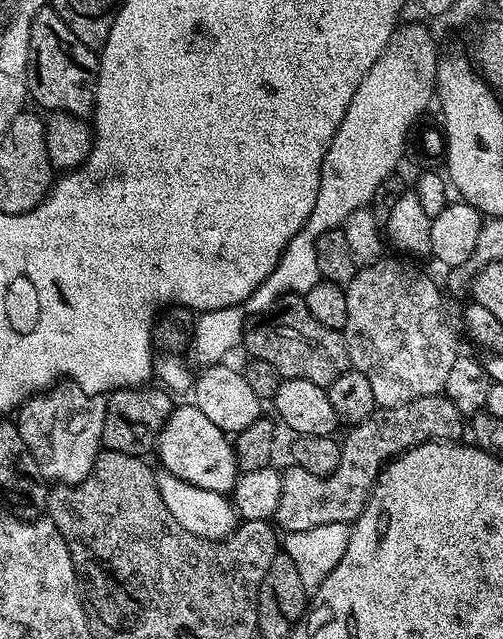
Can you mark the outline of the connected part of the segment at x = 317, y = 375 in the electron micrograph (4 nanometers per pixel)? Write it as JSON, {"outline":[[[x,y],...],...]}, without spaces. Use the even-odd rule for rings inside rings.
{"outline":[[[300,294],[280,296],[265,312],[251,317],[244,325],[242,348],[249,352],[247,355],[251,359],[270,362],[281,377],[289,380],[305,380],[327,386],[350,368],[343,335],[335,328],[322,326],[322,322],[306,310],[306,302]]]}

